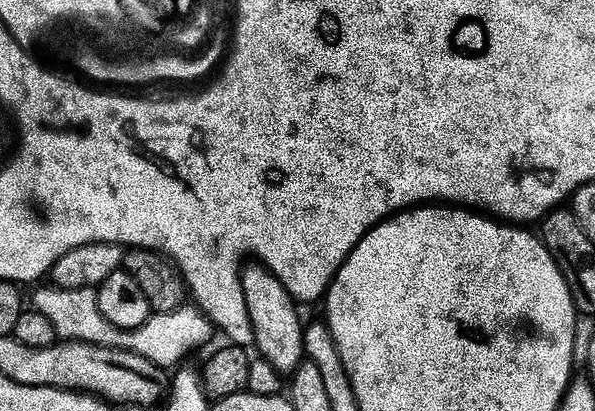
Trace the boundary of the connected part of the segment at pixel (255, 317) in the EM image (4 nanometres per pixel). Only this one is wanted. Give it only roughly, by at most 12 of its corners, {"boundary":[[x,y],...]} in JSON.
{"boundary":[[268,267],[242,271],[254,346],[283,376],[307,357],[299,303]]}

